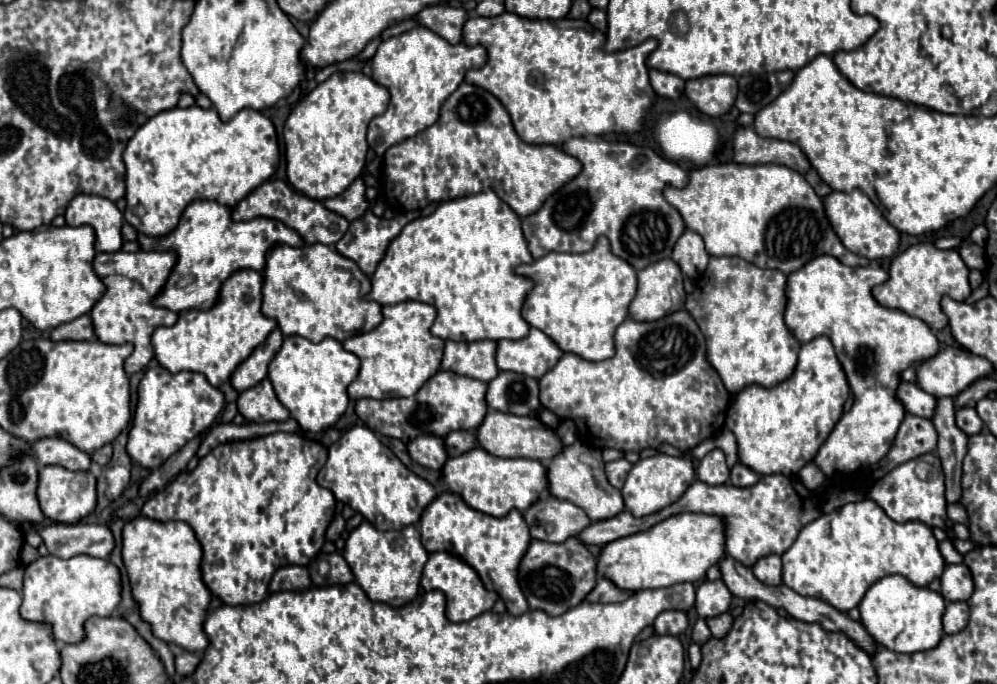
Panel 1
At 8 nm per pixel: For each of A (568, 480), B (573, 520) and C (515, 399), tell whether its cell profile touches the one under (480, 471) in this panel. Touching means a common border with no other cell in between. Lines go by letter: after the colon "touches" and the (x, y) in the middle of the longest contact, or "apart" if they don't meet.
A: touches (546, 478)
B: touches (531, 504)
C: apart

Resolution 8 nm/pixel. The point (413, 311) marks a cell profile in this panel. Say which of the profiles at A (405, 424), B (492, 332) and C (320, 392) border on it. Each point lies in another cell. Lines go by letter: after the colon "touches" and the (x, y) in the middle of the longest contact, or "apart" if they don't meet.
A: touches (399, 396)
B: touches (421, 302)
C: touches (358, 370)

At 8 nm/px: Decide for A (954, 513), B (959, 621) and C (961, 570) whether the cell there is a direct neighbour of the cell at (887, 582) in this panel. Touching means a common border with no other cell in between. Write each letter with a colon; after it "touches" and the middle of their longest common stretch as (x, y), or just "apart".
A: apart
B: touches (941, 619)
C: touches (942, 596)

